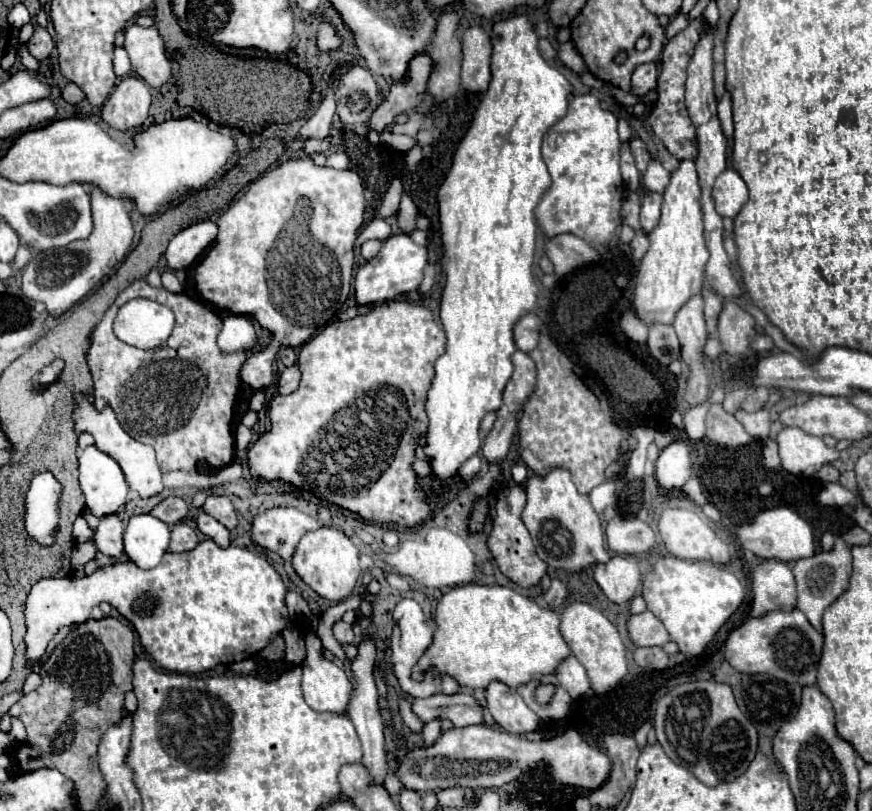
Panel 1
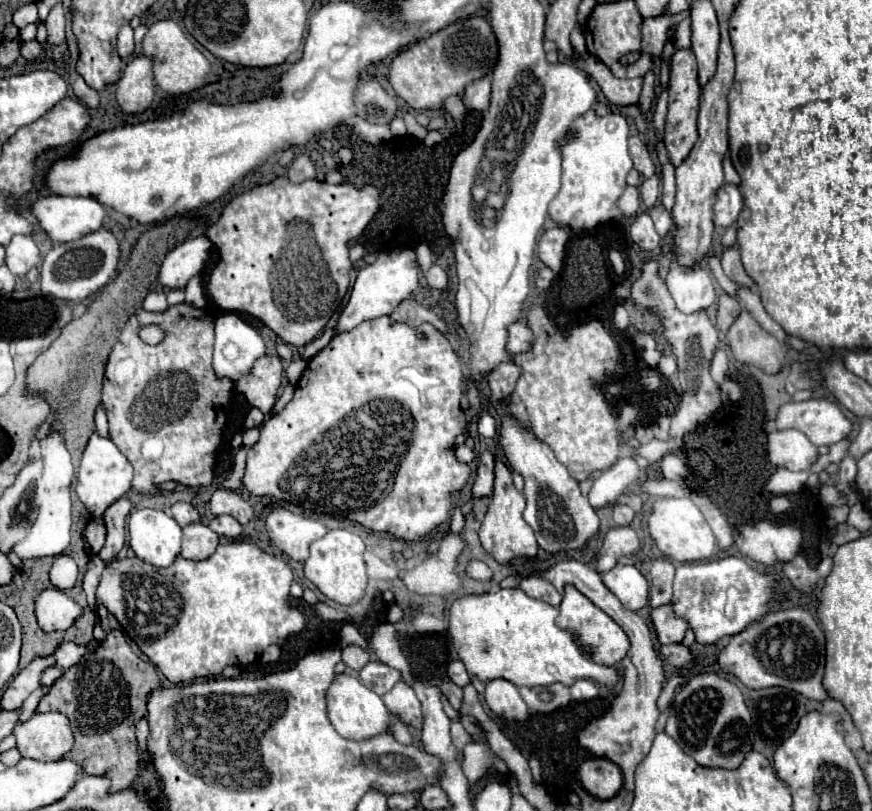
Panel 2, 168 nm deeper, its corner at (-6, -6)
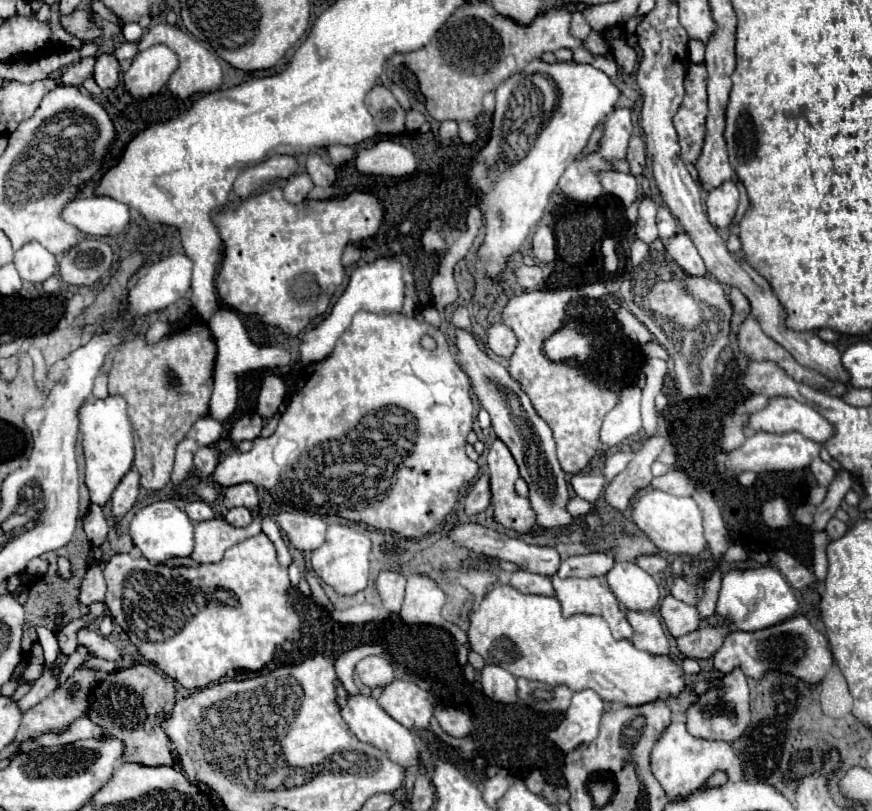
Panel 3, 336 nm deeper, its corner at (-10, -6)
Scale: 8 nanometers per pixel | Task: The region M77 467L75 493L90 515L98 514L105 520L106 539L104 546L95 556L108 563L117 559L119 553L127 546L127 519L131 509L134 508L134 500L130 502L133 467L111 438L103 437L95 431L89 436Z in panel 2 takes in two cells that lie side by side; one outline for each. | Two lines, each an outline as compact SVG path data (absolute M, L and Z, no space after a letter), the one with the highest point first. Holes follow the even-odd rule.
M93 431L77 467L77 482L74 484L74 490L92 516L98 514L103 517L110 504L116 502L121 496L130 495L132 492L132 464L109 437L103 437Z
M130 495L121 496L104 512L106 539L102 549L95 555L104 563L117 559L119 553L127 546L127 519L134 508L134 500L130 502L131 498Z

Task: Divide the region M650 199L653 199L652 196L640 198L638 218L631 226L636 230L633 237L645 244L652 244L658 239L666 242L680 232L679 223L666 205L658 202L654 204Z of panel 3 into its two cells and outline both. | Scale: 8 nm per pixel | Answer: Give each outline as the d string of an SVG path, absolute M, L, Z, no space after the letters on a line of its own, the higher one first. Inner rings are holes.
M652 196L640 198L641 204L639 206L638 218L631 226L631 228L636 230L636 234L633 234L633 237L644 241L645 244L652 244L652 242L659 239L657 229L658 202L654 204L650 199L653 199Z
M662 203L657 207L657 229L659 232L659 239L663 239L664 242L680 232L679 223L674 217L670 209Z

